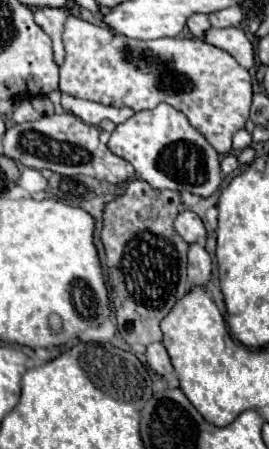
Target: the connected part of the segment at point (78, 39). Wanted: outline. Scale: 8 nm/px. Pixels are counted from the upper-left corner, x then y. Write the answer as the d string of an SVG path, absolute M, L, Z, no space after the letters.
M70 16L66 20L66 28L62 34L66 58L60 66L60 92L72 94L76 98L92 100L104 106L116 108L132 108L146 110L156 108L160 102L174 106L184 112L190 124L210 142L210 146L218 154L230 154L232 136L236 130L244 128L248 120L248 112L252 106L252 76L246 68L242 68L226 50L216 48L204 40L176 36L176 38L156 38L156 40L136 40L122 34L114 34L106 26L90 24L78 16Z

